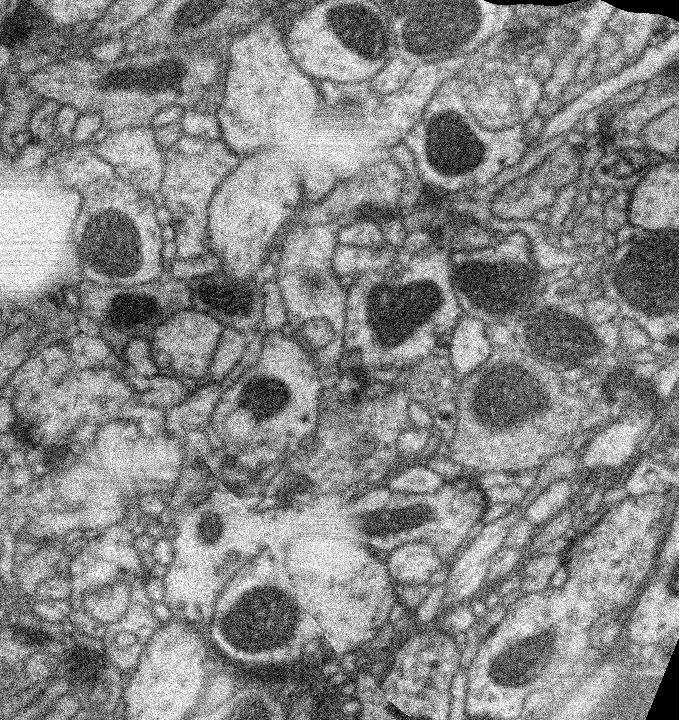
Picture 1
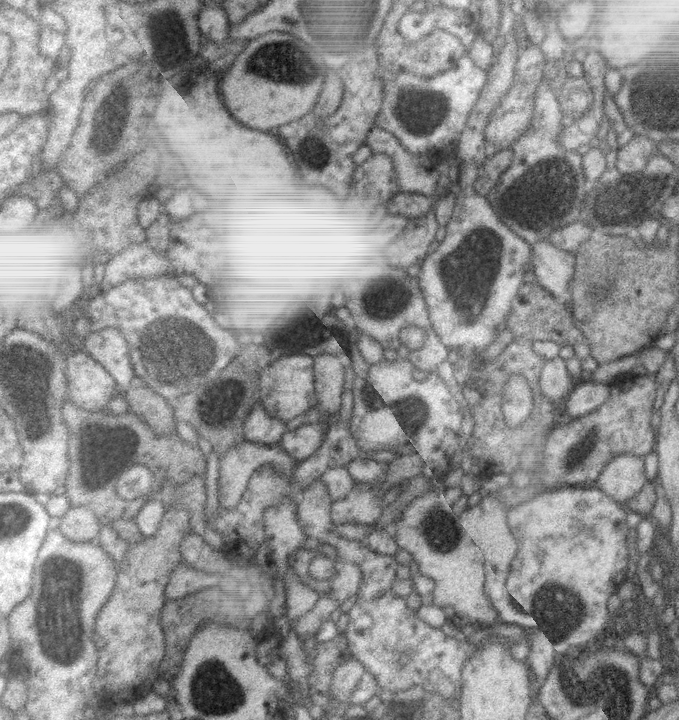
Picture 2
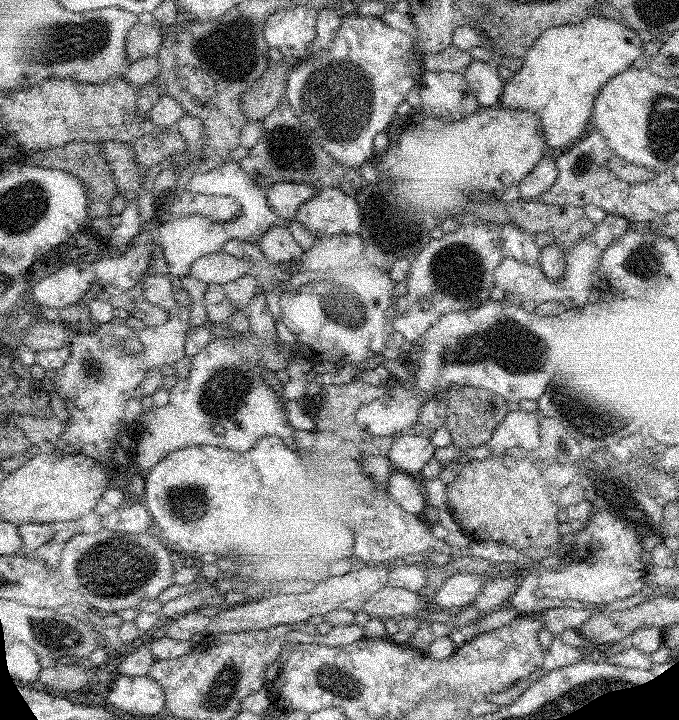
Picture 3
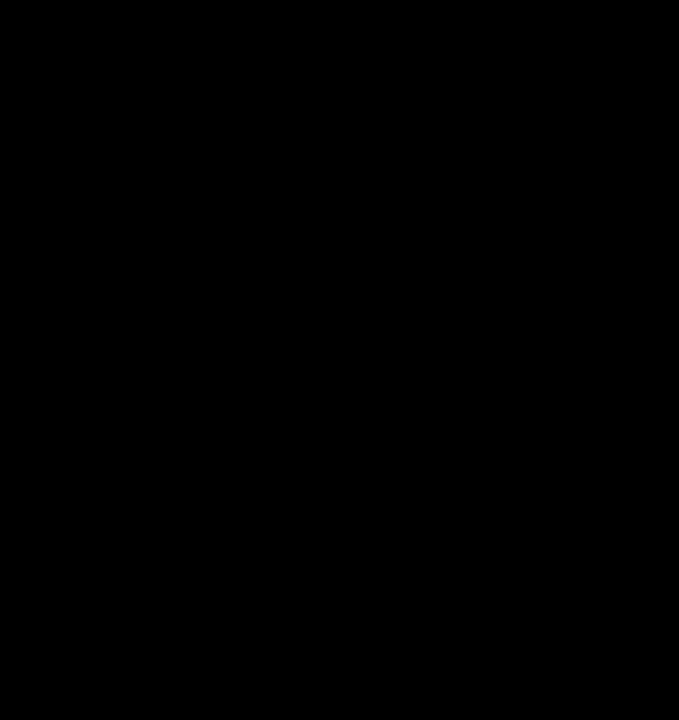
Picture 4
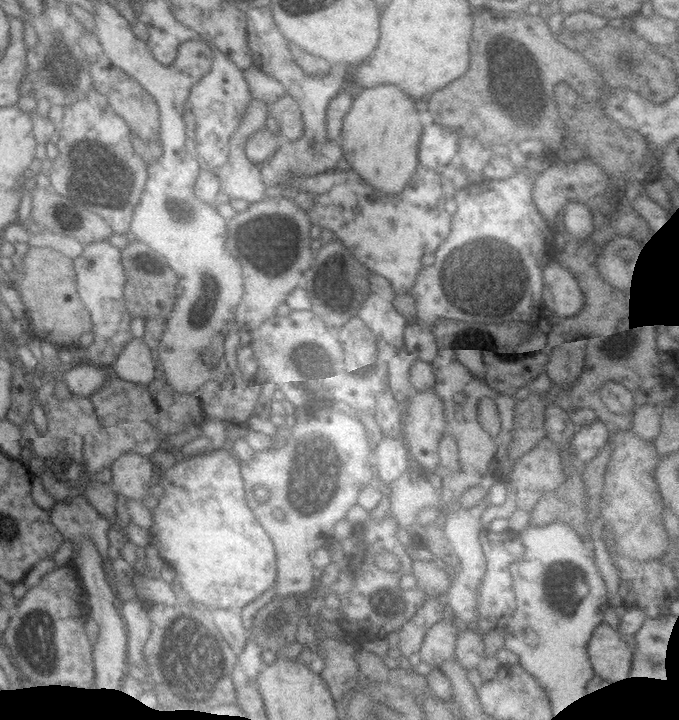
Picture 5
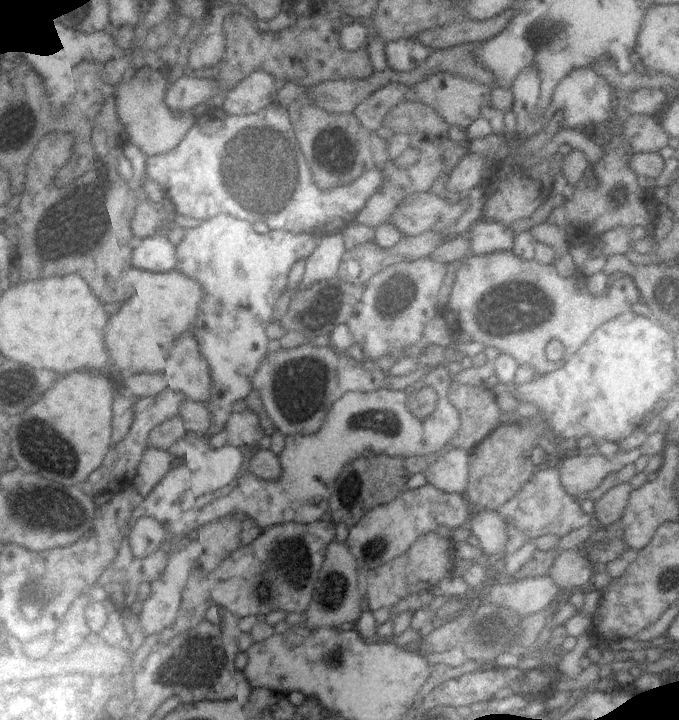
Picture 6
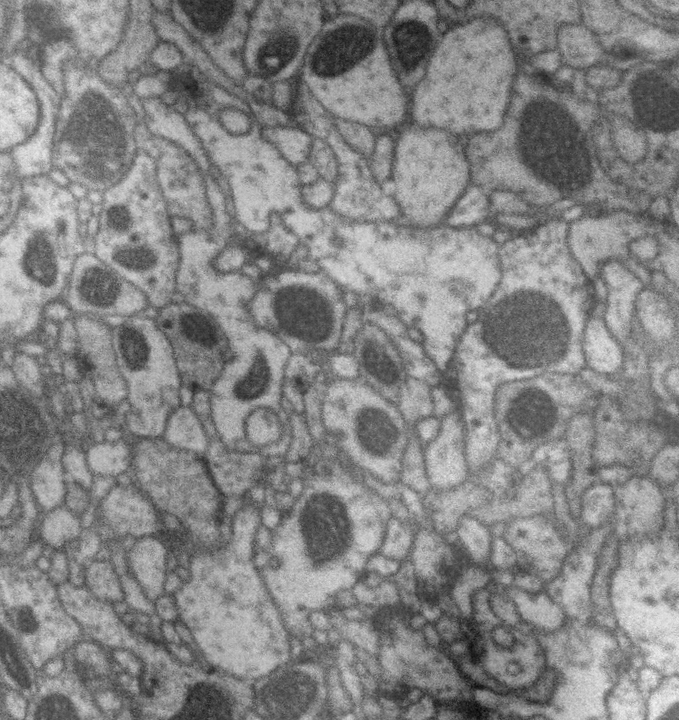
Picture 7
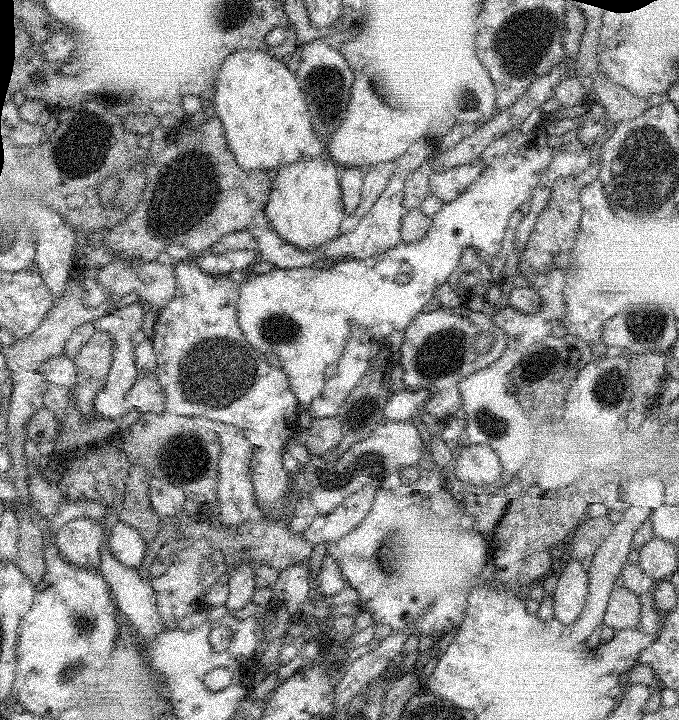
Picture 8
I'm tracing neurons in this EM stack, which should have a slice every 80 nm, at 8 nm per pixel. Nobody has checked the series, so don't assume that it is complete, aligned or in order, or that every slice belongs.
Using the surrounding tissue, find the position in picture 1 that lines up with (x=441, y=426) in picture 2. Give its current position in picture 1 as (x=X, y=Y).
(x=289, y=422)

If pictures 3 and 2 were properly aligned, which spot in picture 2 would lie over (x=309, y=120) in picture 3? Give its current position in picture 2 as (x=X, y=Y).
(x=190, y=383)

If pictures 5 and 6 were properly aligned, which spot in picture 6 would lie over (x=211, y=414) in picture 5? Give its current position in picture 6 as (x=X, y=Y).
(x=494, y=423)

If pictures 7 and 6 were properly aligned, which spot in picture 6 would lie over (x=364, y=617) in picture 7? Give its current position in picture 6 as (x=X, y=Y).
(x=580, y=249)

